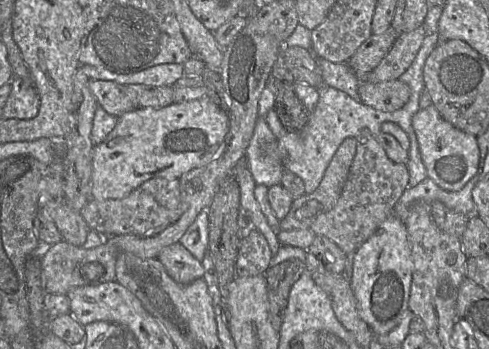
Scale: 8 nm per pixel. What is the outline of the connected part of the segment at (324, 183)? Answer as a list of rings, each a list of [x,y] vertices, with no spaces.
[[[356,137],[346,138],[330,161],[317,189],[293,200],[288,215],[280,221],[279,230],[309,229],[321,214],[335,206],[348,178],[356,151]]]

